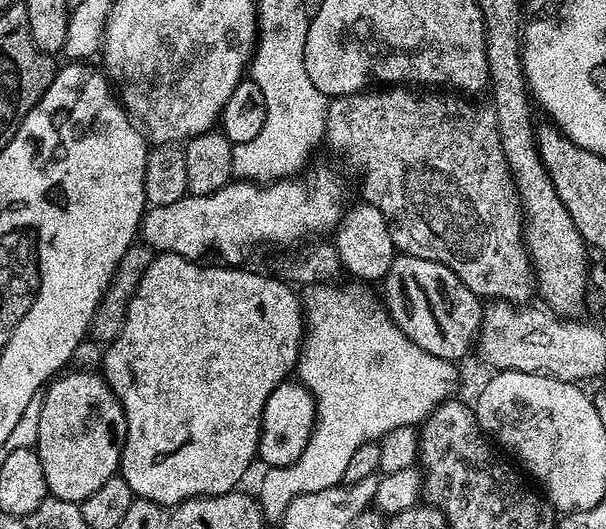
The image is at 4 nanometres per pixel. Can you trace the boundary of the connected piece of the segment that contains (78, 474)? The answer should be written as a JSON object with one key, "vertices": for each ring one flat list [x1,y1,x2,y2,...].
{"vertices":[[72,371,57,376,43,390,42,411,38,415,38,439,34,446,38,459,42,459,42,471,46,475,49,494,63,501,81,502,86,495,98,491,106,479,117,476,120,456,126,439,126,415,103,376,96,371]]}

